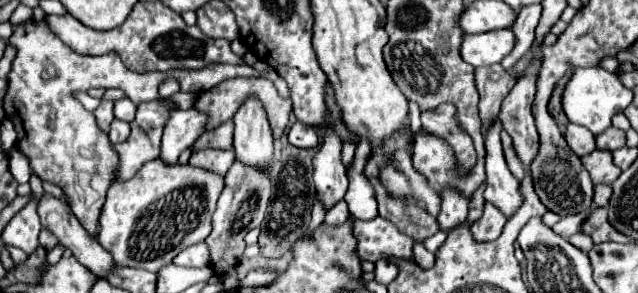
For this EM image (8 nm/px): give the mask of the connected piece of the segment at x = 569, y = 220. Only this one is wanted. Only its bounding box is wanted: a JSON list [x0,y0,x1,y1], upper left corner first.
[552,212,590,238]

